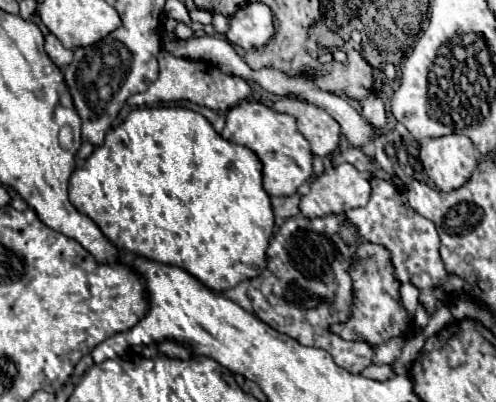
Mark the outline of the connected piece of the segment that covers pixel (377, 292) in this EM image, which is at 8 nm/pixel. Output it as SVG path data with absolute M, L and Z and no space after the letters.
M350 221L340 223L340 237L346 245L354 245L356 253L350 263L352 277L352 313L348 321L330 325L330 331L346 341L366 341L370 345L386 343L392 337L400 337L402 333L410 333L412 321L408 319L406 309L400 301L400 281L394 277L392 255L384 245L358 241L358 231Z

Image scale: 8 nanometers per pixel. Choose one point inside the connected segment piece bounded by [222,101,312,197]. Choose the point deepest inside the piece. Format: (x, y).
(285, 155)

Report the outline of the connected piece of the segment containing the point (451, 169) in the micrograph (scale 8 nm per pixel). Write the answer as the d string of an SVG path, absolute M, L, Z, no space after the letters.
M446 135L426 139L420 145L420 161L424 171L440 191L460 189L478 165L474 143L466 135Z

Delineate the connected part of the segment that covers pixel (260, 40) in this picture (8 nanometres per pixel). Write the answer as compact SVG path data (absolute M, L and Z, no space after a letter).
M248 3L230 21L226 39L238 49L266 45L274 35L274 13L264 3Z

